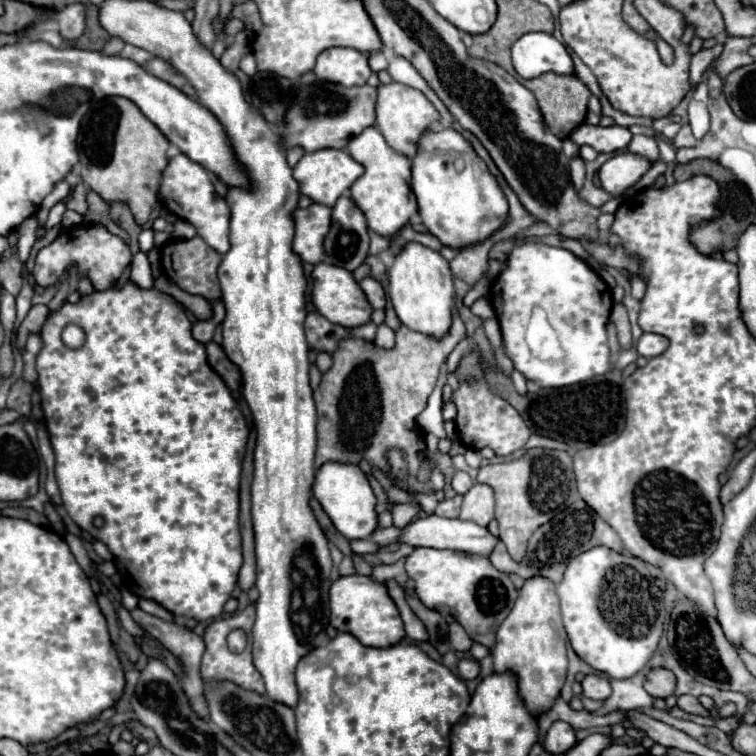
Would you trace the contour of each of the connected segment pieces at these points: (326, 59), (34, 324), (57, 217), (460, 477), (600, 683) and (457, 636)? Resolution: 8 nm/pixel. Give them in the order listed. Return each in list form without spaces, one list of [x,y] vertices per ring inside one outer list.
[[[328,48],[318,56],[314,74],[318,80],[350,88],[366,84],[372,70],[368,56],[354,48]]]
[[[36,304],[36,306],[30,308],[28,316],[24,318],[22,326],[18,328],[18,348],[20,348],[20,350],[24,348],[26,336],[28,336],[30,332],[40,332],[40,326],[44,324],[48,312],[50,312],[50,310],[48,310],[48,306],[44,306],[44,304]]]
[[[58,202],[56,206],[52,206],[52,210],[50,210],[50,214],[48,214],[48,220],[46,220],[46,228],[52,228],[52,226],[60,224],[64,210],[66,210],[64,202]]]
[[[454,472],[454,478],[452,478],[452,488],[458,492],[458,494],[466,494],[470,488],[472,488],[474,480],[466,474],[466,472]]]
[[[588,674],[582,680],[582,688],[584,688],[584,696],[592,698],[592,700],[606,700],[612,692],[608,678],[604,678],[600,674]]]
[[[458,622],[450,624],[450,644],[458,652],[468,652],[472,646],[472,638],[466,634],[466,630]]]

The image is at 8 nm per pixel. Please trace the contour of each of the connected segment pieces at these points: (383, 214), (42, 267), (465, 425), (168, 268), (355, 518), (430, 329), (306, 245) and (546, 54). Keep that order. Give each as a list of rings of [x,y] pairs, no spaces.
[[[370,126],[362,134],[354,136],[348,144],[348,154],[366,168],[366,172],[350,188],[350,196],[364,212],[370,230],[380,236],[394,236],[418,210],[416,196],[410,188],[410,158],[394,152],[376,126]]]
[[[90,224],[90,226],[74,226],[64,230],[52,244],[44,246],[38,256],[36,256],[36,264],[32,270],[32,276],[36,280],[36,284],[40,284],[42,288],[52,286],[60,274],[66,272],[66,268],[76,262],[80,268],[80,274],[88,274],[94,288],[96,290],[106,290],[112,282],[116,282],[124,268],[132,262],[132,252],[128,248],[128,244],[106,230],[106,226],[102,224]]]
[[[478,350],[468,352],[458,370],[456,376],[460,378],[460,388],[452,392],[452,402],[458,406],[458,418],[456,428],[460,434],[462,444],[466,444],[468,448],[492,448],[496,452],[496,456],[510,456],[512,452],[520,450],[528,438],[530,438],[530,428],[526,426],[526,422],[522,422],[522,416],[518,414],[518,410],[514,410],[506,400],[498,398],[486,384],[482,366],[480,366],[480,354]]]
[[[196,236],[192,240],[172,240],[172,242],[164,244],[160,248],[160,258],[162,258],[164,274],[172,282],[176,282],[182,290],[186,290],[190,294],[204,296],[206,300],[212,300],[212,302],[222,300],[220,286],[218,286],[218,276],[216,276],[216,270],[222,262],[222,254],[218,254],[216,250],[206,246],[206,242],[200,236]]]
[[[328,462],[316,472],[316,480],[312,486],[314,498],[322,504],[326,514],[332,518],[336,530],[344,534],[348,540],[368,538],[378,528],[378,512],[376,512],[376,496],[372,486],[362,472],[360,466],[346,466],[338,462]]]
[[[406,244],[388,268],[388,298],[402,324],[410,330],[432,338],[444,338],[452,326],[452,308],[456,300],[448,260],[422,244]]]
[[[310,204],[308,208],[298,208],[296,218],[296,236],[294,252],[310,264],[318,264],[324,258],[324,238],[330,230],[332,208],[324,204]]]
[[[530,32],[514,42],[512,62],[522,78],[536,78],[544,72],[564,76],[574,74],[574,62],[566,46],[560,44],[552,34],[544,32]]]

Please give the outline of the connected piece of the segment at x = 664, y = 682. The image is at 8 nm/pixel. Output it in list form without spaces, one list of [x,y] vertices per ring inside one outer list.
[[[652,668],[646,676],[644,688],[650,696],[654,698],[666,698],[670,694],[674,694],[676,688],[676,676],[672,670],[666,668]]]

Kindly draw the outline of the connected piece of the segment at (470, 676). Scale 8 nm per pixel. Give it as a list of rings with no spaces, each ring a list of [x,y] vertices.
[[[460,660],[458,662],[458,674],[464,678],[464,680],[474,680],[480,672],[480,662],[478,660]]]

